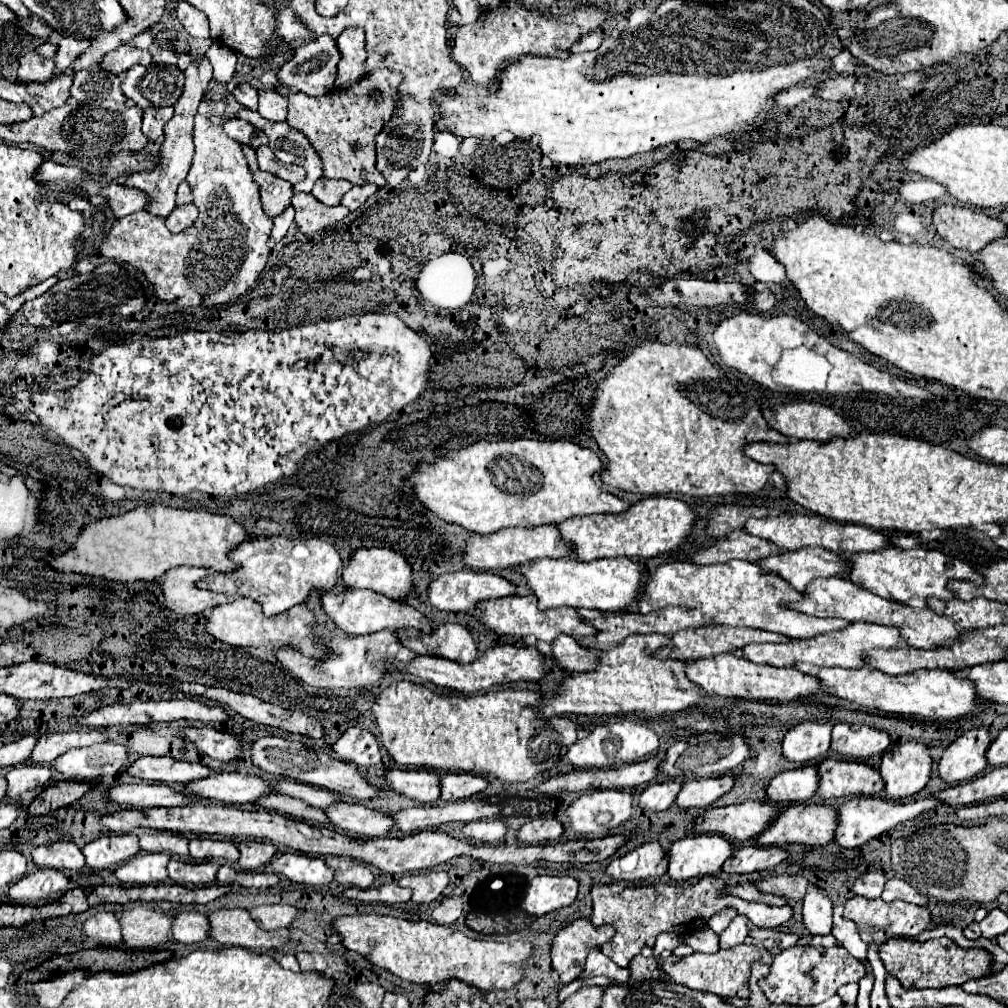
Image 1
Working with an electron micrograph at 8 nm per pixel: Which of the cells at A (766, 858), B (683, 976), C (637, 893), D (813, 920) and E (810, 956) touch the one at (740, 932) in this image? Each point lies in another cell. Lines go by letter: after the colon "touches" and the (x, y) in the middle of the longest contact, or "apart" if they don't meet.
A: apart
B: touches (731, 946)
C: touches (745, 916)
D: apart
E: apart

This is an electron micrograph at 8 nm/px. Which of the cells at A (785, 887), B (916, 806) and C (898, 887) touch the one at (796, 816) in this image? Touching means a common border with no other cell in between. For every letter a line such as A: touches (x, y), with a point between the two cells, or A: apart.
A: apart
B: touches (837, 823)
C: apart

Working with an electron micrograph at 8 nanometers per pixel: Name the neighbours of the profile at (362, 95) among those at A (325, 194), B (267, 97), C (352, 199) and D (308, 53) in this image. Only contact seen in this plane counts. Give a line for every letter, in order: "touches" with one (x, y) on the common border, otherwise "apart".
A: touches (338, 179)
B: touches (286, 108)
C: touches (368, 183)
D: touches (310, 94)

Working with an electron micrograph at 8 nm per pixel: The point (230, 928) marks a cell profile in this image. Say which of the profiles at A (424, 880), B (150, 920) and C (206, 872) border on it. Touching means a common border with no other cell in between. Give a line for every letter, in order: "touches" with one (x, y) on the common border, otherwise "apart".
A: apart
B: apart
C: apart

